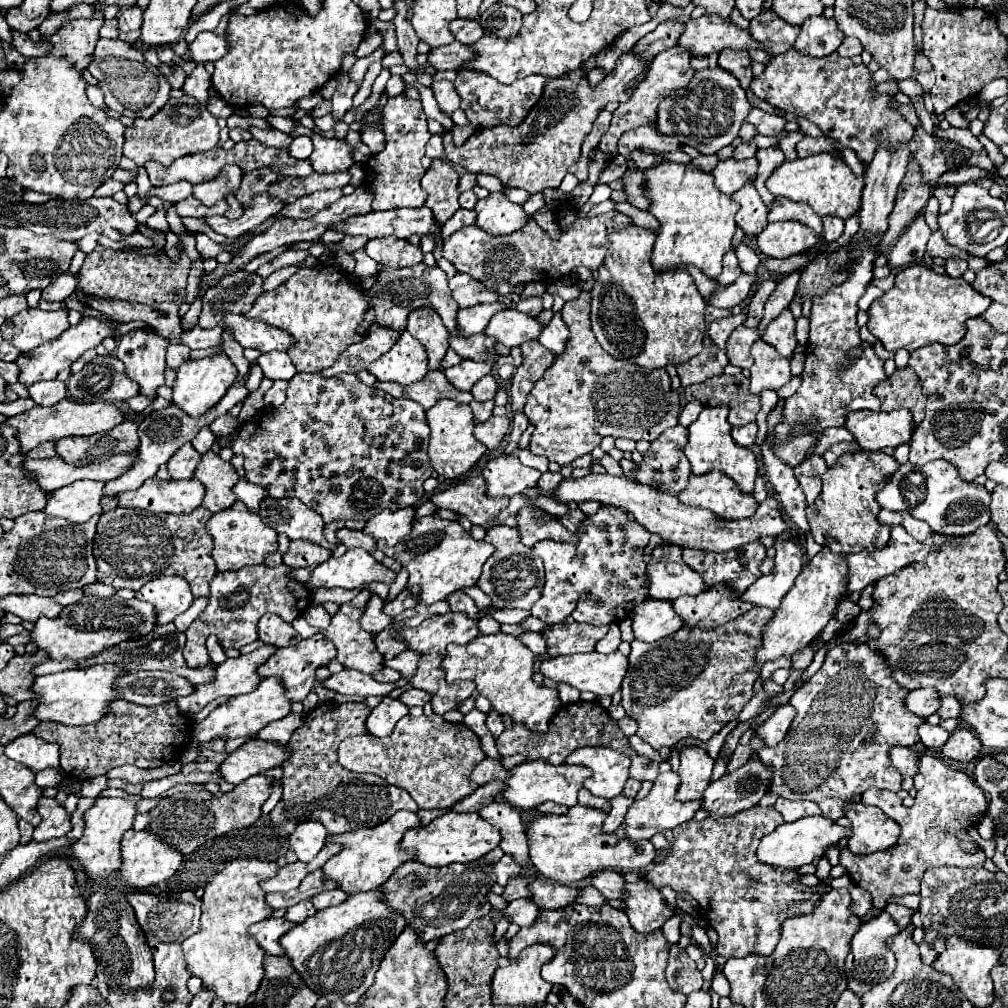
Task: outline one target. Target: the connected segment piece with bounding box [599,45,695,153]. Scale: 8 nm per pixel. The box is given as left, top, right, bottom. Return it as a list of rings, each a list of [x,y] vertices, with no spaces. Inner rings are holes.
[[[679,45],[673,47],[673,49],[665,49],[661,51],[649,65],[647,69],[647,77],[637,85],[635,91],[631,91],[631,99],[627,103],[621,103],[617,107],[617,111],[613,113],[613,121],[611,121],[611,127],[609,131],[601,137],[601,143],[599,143],[599,149],[609,153],[617,153],[617,141],[619,137],[629,131],[629,129],[635,129],[639,125],[655,125],[655,119],[657,119],[657,105],[669,97],[675,89],[683,89],[687,87],[687,83],[691,81],[693,77],[693,69],[689,65],[689,59],[691,59],[691,53],[685,53],[685,49],[681,49]]]

